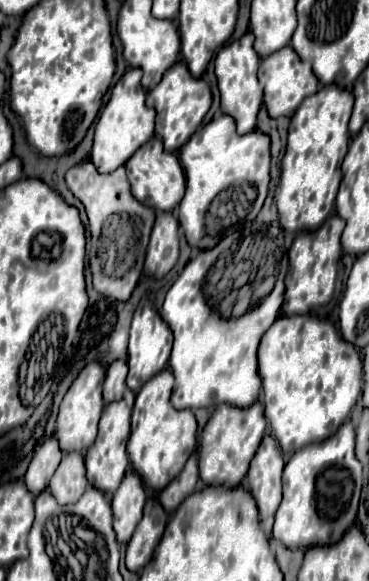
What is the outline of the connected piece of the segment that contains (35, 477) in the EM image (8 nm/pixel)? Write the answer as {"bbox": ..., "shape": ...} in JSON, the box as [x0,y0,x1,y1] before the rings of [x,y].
{"bbox":[25,437,63,495],"shape":[[[49,437],[47,441],[43,441],[37,447],[37,451],[33,453],[33,459],[27,467],[27,473],[25,473],[25,485],[33,495],[39,495],[41,491],[45,491],[61,457],[63,457],[63,451],[55,437]]]}

